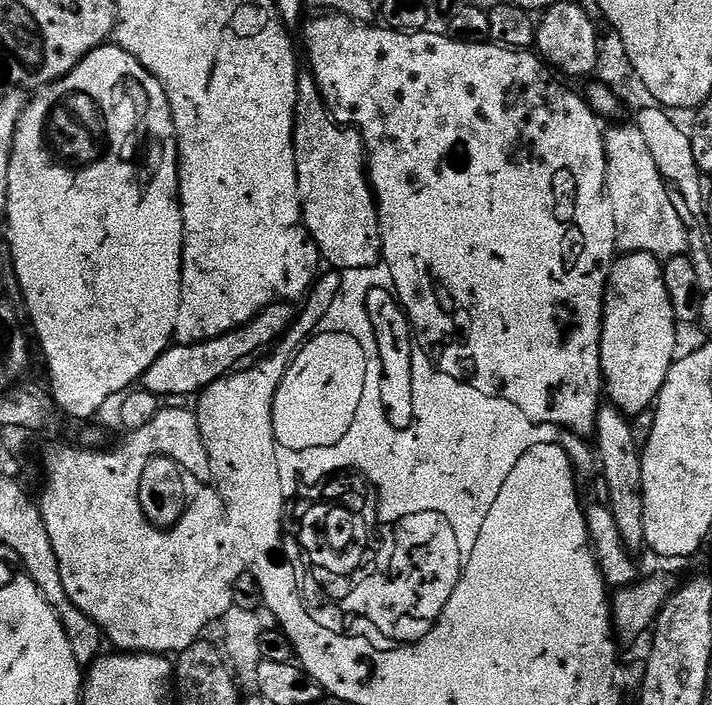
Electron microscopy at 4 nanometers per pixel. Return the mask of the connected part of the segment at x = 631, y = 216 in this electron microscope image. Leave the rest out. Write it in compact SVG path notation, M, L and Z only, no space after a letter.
M635 123L616 124L610 127L604 134L604 153L606 154L606 174L604 175L604 186L606 189L606 200L610 205L610 220L616 230L616 247L621 253L645 252L651 256L659 258L661 261L672 259L673 256L683 256L689 251L688 249L688 227L689 225L682 218L678 218L678 210L674 210L674 202L672 201L672 192L669 185L662 178L662 174L658 170L658 165L654 163L654 157L651 156L650 150L646 146L646 141L642 135L642 130L638 130Z

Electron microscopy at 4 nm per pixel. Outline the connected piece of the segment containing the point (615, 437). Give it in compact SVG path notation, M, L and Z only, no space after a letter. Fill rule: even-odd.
M601 407L600 413L596 415L595 440L596 452L600 455L600 472L604 475L604 488L608 491L606 506L614 514L614 526L618 526L618 534L629 553L637 554L636 552L645 551L646 522L644 521L644 491L642 490L642 462L640 461L642 449L634 442L629 417L623 416L617 408Z

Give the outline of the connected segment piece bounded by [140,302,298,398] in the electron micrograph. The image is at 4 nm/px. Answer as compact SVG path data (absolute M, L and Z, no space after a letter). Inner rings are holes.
M280 303L269 304L241 328L235 328L233 332L216 336L212 340L200 340L197 344L173 343L141 377L141 387L159 398L192 395L195 397L214 382L218 382L233 370L239 369L242 364L240 360L254 355L255 352L263 353L268 348L267 344L274 343L291 326L292 319L294 321L297 319L297 309Z

